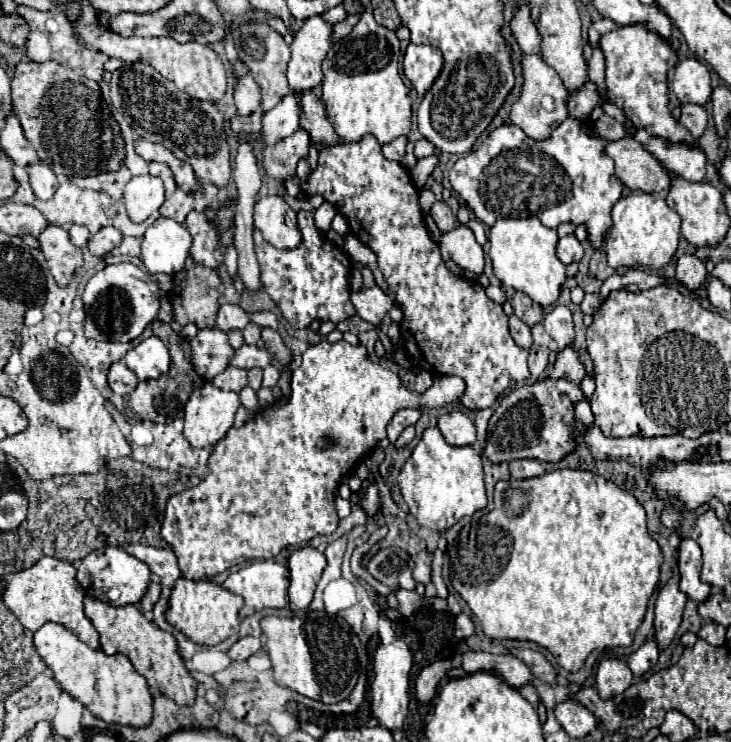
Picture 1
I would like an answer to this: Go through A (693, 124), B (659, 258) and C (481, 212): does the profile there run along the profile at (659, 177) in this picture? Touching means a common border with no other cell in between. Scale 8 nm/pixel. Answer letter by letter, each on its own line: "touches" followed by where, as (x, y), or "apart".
A: apart
B: touches (644, 191)
C: touches (613, 165)

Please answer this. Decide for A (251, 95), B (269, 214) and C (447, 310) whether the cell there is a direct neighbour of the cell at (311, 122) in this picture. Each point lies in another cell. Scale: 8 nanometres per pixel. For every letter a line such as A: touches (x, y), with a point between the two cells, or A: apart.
A: apart
B: apart
C: touches (333, 144)

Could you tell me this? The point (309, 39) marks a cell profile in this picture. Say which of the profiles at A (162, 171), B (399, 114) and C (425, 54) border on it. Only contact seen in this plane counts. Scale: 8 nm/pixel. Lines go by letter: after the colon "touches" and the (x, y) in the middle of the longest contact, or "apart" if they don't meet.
A: apart
B: touches (322, 61)
C: apart

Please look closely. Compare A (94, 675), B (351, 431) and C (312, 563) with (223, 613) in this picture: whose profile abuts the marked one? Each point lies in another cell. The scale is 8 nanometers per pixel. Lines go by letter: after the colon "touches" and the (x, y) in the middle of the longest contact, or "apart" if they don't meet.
A: apart
B: touches (194, 579)
C: apart

